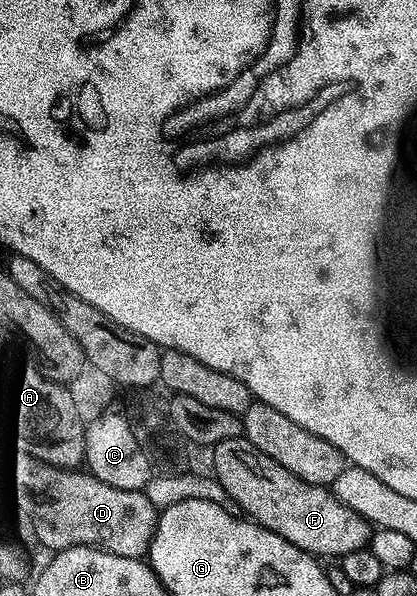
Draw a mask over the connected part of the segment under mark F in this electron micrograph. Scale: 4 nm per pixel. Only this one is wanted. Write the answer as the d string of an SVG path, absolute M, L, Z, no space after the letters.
M246 437L237 439L225 439L225 443L217 443L210 450L213 476L216 481L225 487L228 496L244 508L246 516L263 525L269 531L281 535L289 543L293 543L298 549L303 549L316 559L323 557L335 557L342 559L349 555L349 551L368 548L373 532L373 527L355 511L349 511L345 503L337 500L334 492L325 485L310 485L305 479L297 479L293 471L285 471L281 463L273 463L269 455L261 455L253 443L249 443Z

